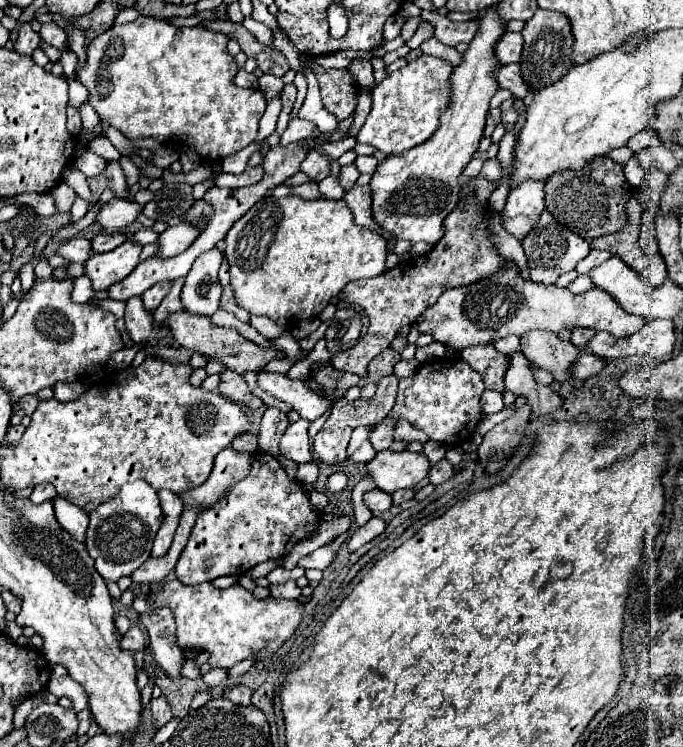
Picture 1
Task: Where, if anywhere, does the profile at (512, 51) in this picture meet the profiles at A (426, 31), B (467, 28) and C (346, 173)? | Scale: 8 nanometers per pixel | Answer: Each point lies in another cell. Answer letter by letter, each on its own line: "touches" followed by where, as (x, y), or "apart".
A: apart
B: apart
C: apart

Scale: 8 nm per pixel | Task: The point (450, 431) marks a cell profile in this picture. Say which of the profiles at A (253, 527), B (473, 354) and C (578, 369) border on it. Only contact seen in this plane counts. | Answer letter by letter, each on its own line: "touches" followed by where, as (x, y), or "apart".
A: apart
B: touches (476, 370)
C: apart

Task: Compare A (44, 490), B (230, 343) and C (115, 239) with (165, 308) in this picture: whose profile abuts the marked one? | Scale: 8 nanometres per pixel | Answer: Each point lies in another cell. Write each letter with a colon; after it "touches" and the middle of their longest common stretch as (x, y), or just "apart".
A: apart
B: touches (173, 313)
C: apart

